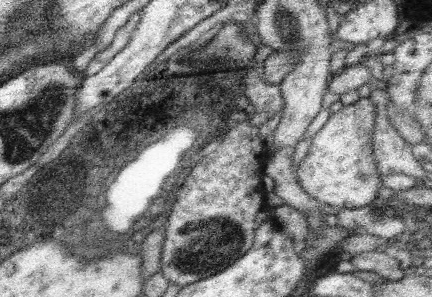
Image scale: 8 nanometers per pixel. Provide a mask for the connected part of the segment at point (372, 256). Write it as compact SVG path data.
M366 251L353 255L350 259L353 270L372 271L384 280L398 281L404 277L403 264L394 260L390 252Z

